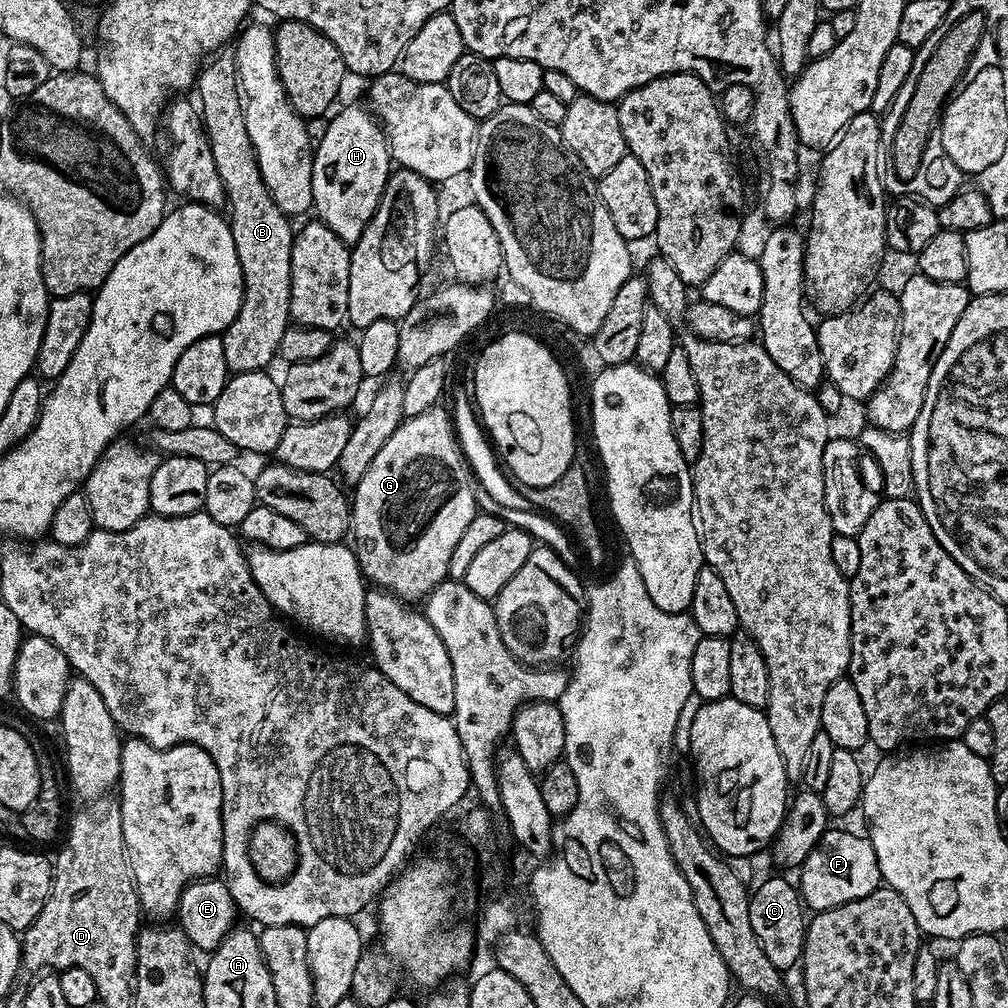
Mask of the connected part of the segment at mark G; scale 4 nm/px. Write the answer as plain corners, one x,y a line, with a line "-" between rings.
437,406
401,420
398,430
394,430
386,446
382,446
374,462
370,462
370,470
366,470
364,477
354,485
353,492
356,493
350,496
350,536
356,539
356,561
365,581
405,602
423,601
428,593
448,579
450,554
454,554
454,546
458,546
466,526
470,526
470,518
474,518
478,511
475,491
447,407

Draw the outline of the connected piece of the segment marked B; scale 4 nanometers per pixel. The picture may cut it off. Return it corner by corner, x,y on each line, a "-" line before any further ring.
216,54
201,67
194,85
195,99
204,118
204,133
212,143
214,166
222,178
222,186
227,203
232,204
230,223
234,234
234,250
238,250
238,262
242,266
242,282
244,283
244,301
238,310
238,318
230,322
230,326
222,333
226,350
226,366
229,373
258,372
267,369
268,363
277,359
282,342
282,334
290,327
290,286
292,271
292,241
294,239
293,221
284,215
268,193
268,187
260,173
260,167
254,154
254,146
250,142
250,134
246,134
246,118
244,117
244,101
240,98
240,80
236,76
235,55

